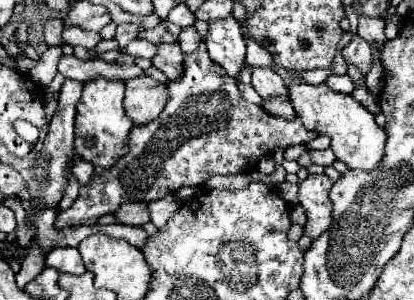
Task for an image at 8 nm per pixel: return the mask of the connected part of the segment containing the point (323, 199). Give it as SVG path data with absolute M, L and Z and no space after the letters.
M310 174L298 184L298 200L307 217L304 233L312 239L318 238L332 224L333 204L329 198L332 184L326 174Z

